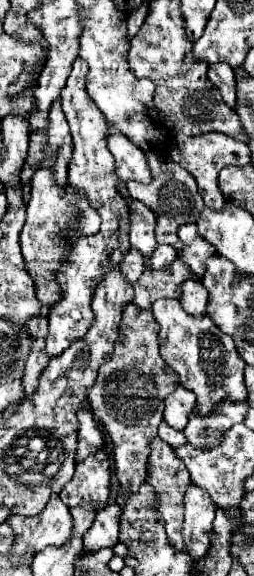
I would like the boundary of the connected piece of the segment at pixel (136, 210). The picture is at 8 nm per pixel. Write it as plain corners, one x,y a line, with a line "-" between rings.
129,201
129,205
131,205
131,229
129,229
131,247
141,251
145,257
151,257
151,253
157,247
153,233
155,213
139,201

